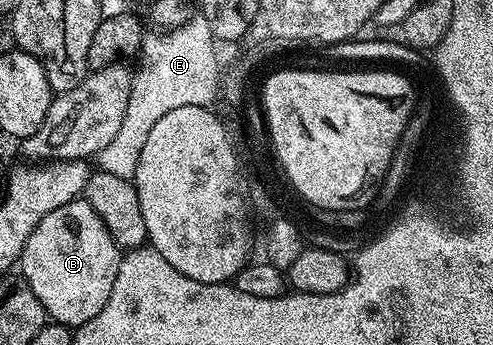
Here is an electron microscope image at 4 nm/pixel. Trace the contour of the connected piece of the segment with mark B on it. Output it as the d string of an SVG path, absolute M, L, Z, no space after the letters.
M79 197L68 205L60 205L60 209L52 209L52 213L48 213L38 222L36 229L26 238L26 244L22 246L20 275L26 280L32 293L36 295L53 322L77 329L92 321L92 317L96 317L96 313L104 309L112 293L112 285L116 281L119 258L120 248L108 233L104 221L100 221L96 209L92 209L92 205L88 205L85 198Z

